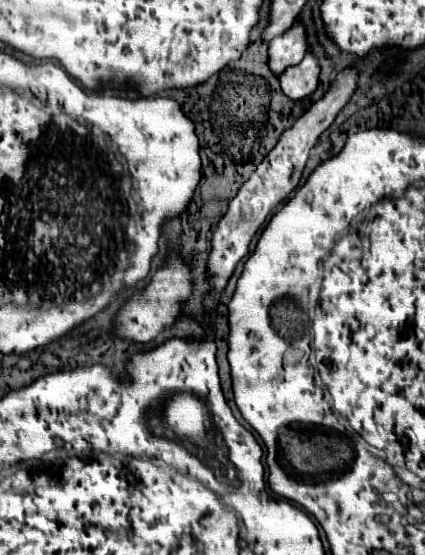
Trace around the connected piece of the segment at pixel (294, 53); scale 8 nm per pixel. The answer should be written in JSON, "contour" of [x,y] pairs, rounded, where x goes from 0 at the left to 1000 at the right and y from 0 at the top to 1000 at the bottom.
{"contour":[[[706,34],[692,38],[692,45],[640,70],[631,99],[635,99],[635,124],[645,132],[664,132],[673,121],[701,117],[725,92],[725,67],[720,67],[720,49]]]}

